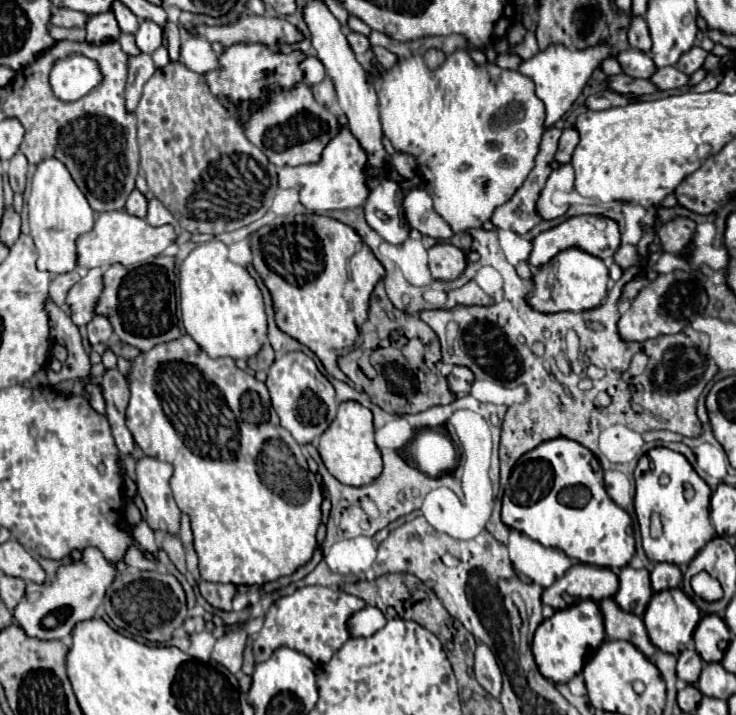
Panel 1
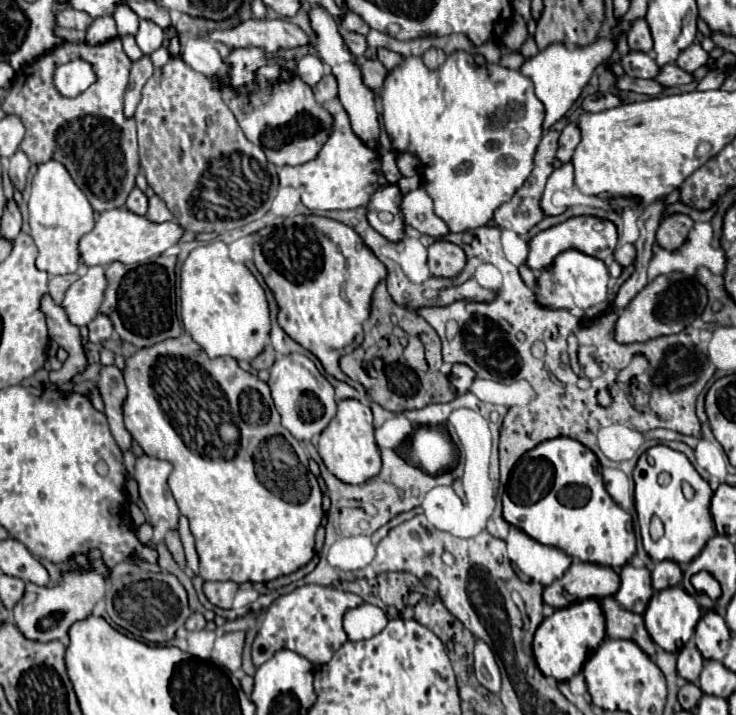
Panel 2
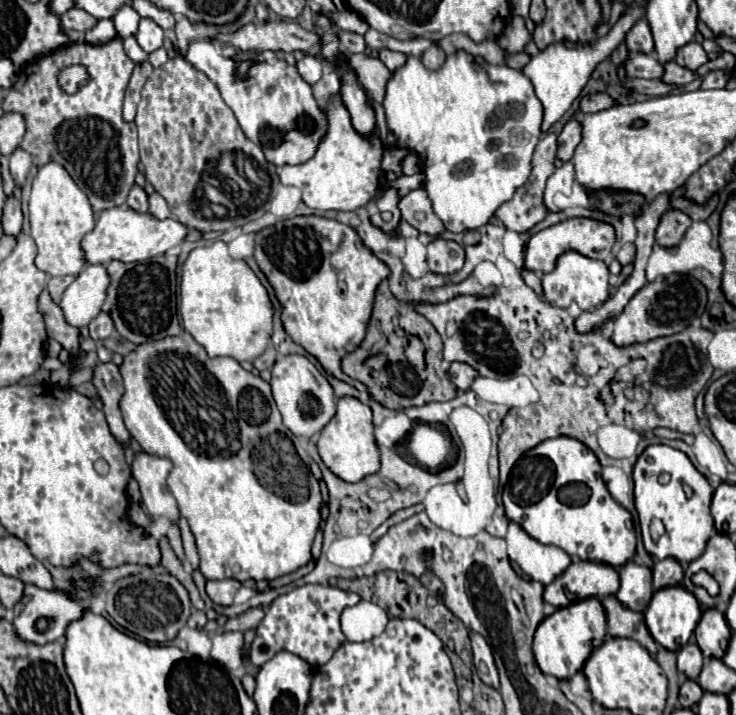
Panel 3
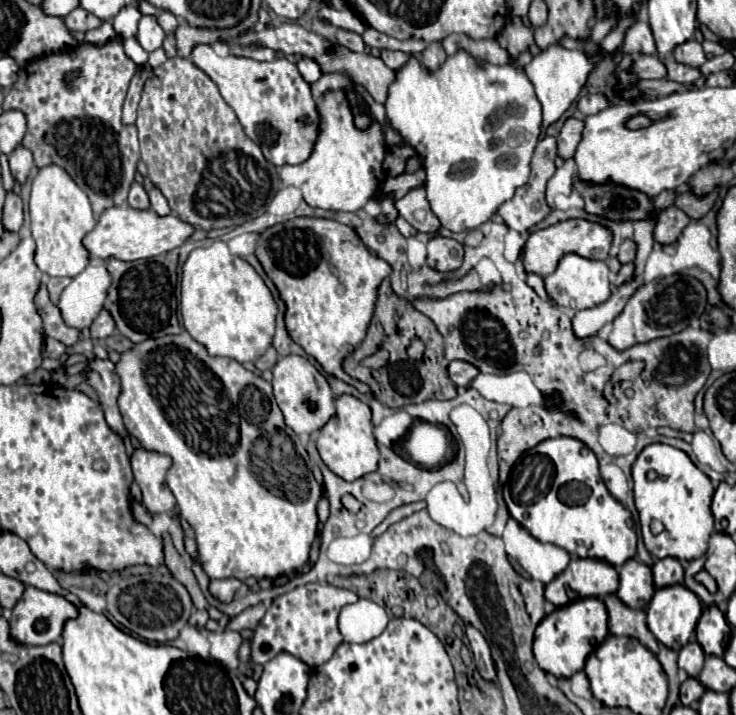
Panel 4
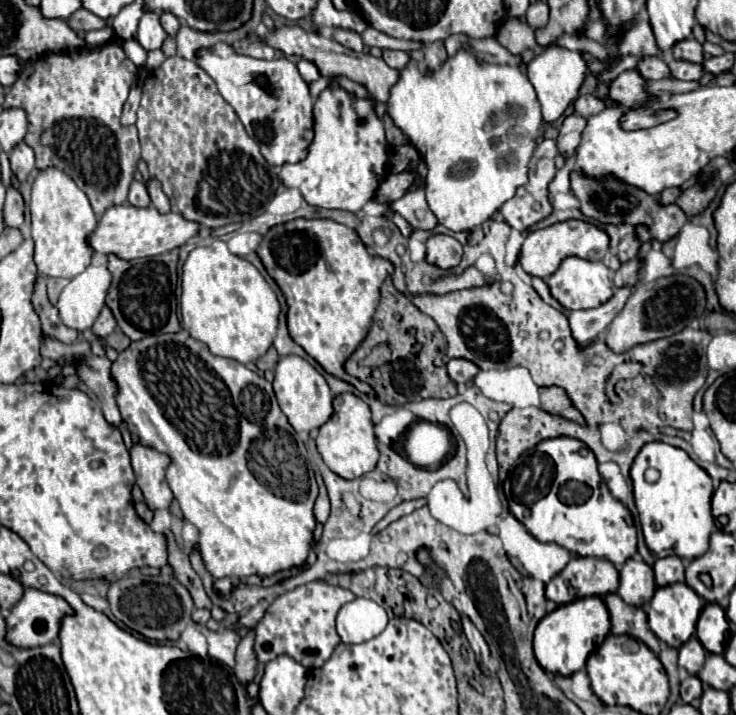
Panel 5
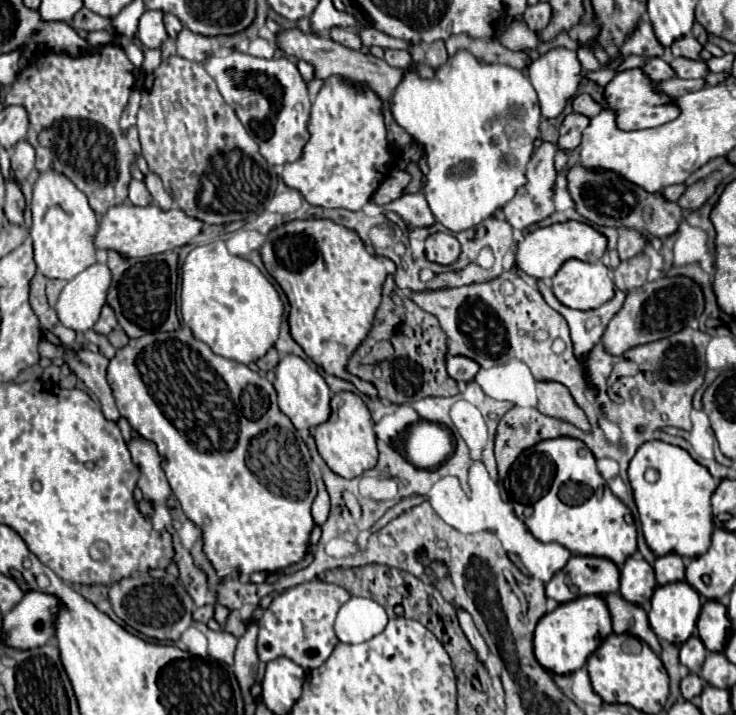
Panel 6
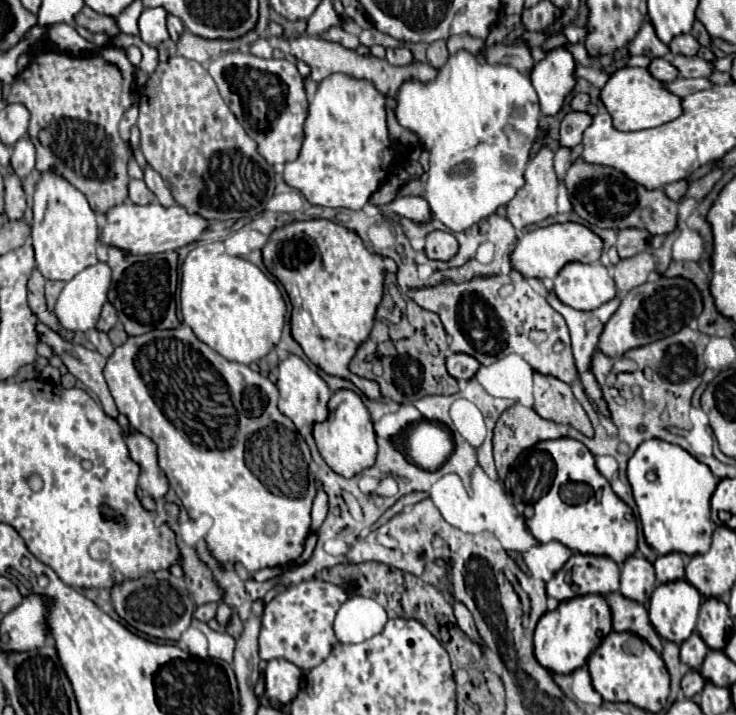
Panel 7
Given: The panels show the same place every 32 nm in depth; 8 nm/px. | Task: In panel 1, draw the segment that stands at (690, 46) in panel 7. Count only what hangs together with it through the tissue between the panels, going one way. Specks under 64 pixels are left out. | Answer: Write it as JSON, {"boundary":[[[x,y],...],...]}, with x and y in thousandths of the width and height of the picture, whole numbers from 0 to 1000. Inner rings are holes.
{"boundary":[[[940,64],[935,73],[929,73],[924,78],[924,84],[918,87],[918,95],[924,95],[929,103],[938,106],[940,101],[946,101],[957,90],[959,78],[962,78],[962,73],[957,73],[951,64]]]}

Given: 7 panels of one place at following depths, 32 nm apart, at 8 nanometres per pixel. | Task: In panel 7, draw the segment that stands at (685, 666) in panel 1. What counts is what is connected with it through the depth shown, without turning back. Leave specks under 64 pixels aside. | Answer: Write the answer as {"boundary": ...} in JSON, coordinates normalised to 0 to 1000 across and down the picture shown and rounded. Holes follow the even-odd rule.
{"boundary":[[[943,884],[924,903],[924,920],[927,920],[927,926],[932,926],[943,937],[951,934],[951,929],[957,926],[959,915],[962,915],[962,903],[959,903],[959,898],[954,895],[954,890],[948,884]]]}

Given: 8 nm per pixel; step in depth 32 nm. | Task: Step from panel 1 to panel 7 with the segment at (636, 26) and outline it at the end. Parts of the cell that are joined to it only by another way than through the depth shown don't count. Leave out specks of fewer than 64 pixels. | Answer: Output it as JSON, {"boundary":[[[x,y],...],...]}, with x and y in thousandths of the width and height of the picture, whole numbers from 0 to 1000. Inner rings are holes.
{"boundary":[[[878,22],[875,36],[870,39],[870,45],[864,48],[864,53],[853,62],[853,73],[856,76],[875,76],[880,81],[899,81],[910,73],[910,67],[891,50],[886,31]]]}

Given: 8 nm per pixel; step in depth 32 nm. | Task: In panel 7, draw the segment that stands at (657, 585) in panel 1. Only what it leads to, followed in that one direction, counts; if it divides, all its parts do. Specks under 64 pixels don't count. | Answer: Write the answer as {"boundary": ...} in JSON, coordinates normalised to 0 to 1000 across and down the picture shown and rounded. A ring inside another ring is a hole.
{"boundary":[[[910,772],[902,778],[894,778],[889,786],[891,808],[894,814],[913,814],[913,811],[929,811],[929,783],[924,772]]]}

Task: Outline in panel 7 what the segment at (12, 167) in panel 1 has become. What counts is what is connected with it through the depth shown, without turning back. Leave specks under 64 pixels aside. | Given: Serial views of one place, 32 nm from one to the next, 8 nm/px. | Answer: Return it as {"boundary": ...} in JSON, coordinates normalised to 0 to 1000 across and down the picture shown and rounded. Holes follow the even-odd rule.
{"boundary":[[[33,190],[19,201],[14,229],[27,249],[35,249],[46,238],[46,227],[49,227],[49,207],[46,207],[41,190]]]}

